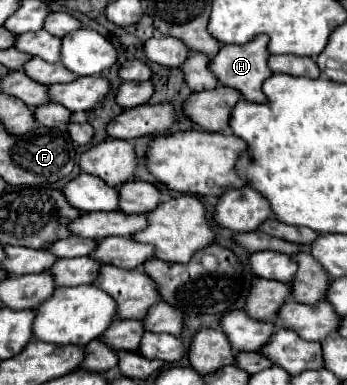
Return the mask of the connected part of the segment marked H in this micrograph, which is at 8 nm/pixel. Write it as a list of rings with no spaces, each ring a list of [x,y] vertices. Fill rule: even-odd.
[[[257,35],[253,41],[245,43],[245,45],[223,45],[217,53],[217,57],[213,57],[211,61],[211,71],[217,75],[217,79],[225,85],[225,87],[233,87],[237,91],[241,91],[241,95],[247,101],[253,103],[267,103],[267,97],[261,89],[263,81],[269,79],[269,75],[273,75],[273,71],[267,65],[269,59],[269,51],[267,51],[267,43],[269,43],[269,35]]]

